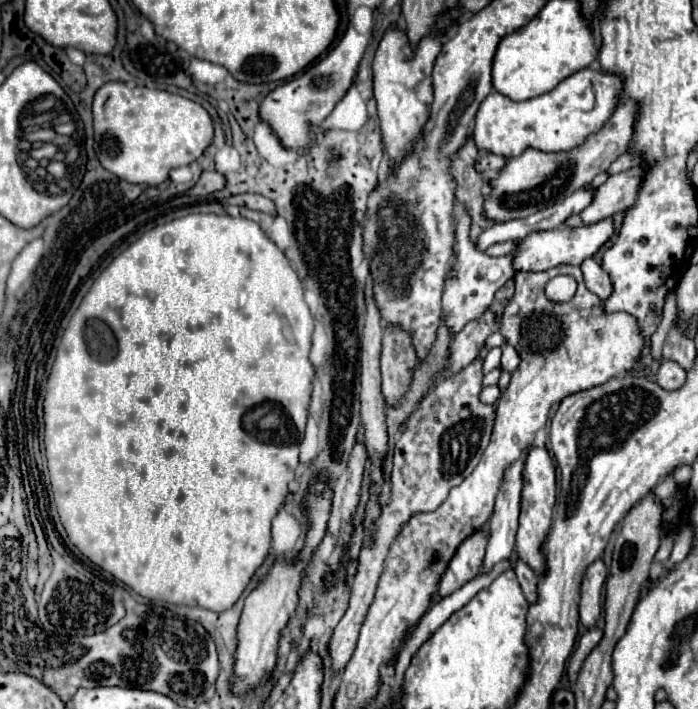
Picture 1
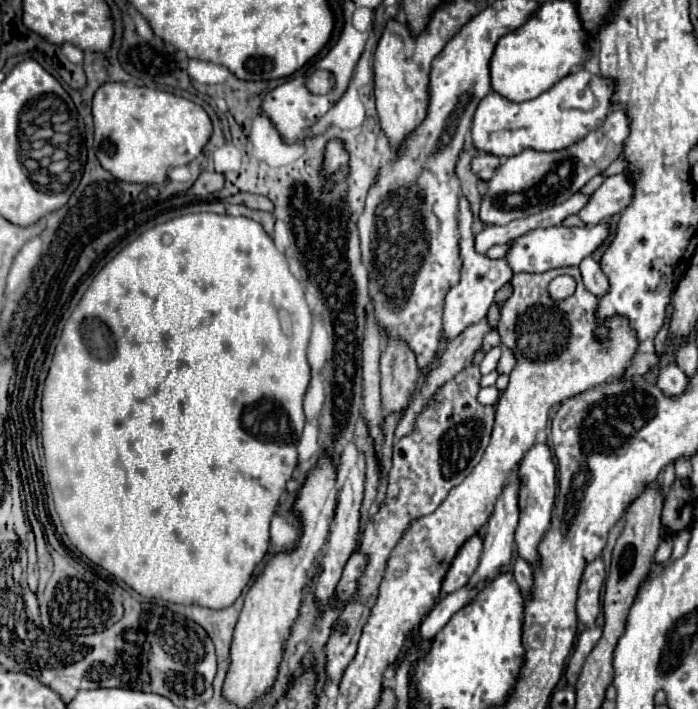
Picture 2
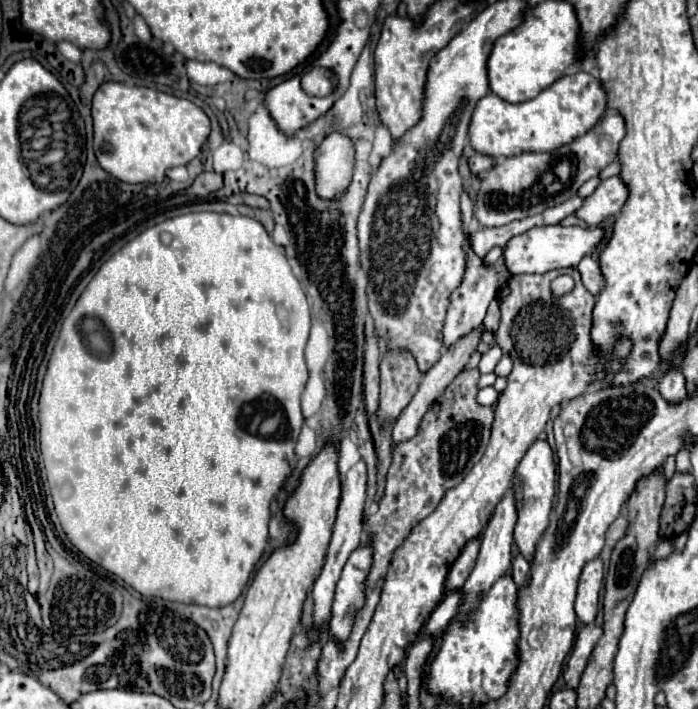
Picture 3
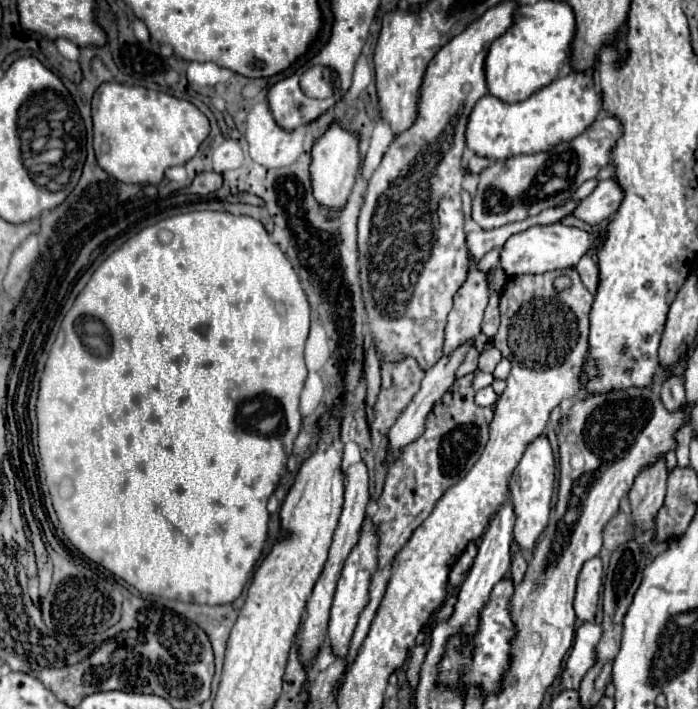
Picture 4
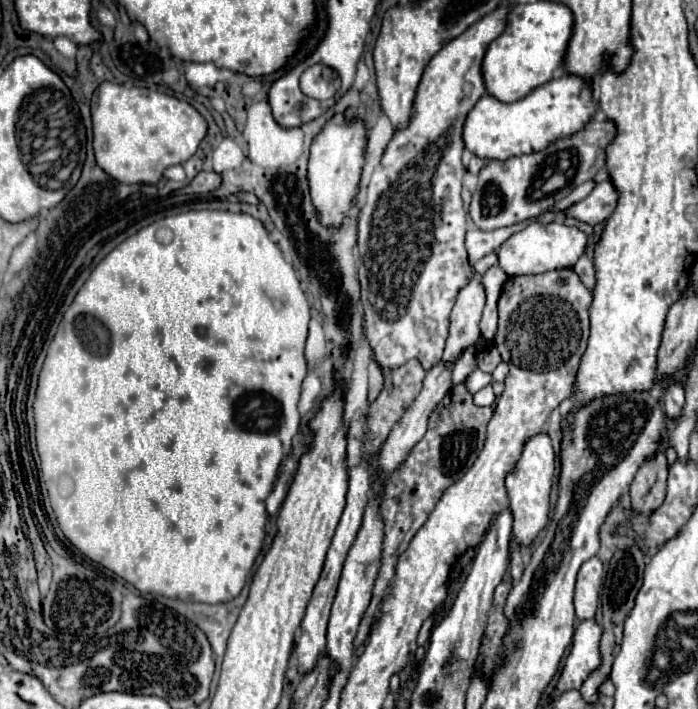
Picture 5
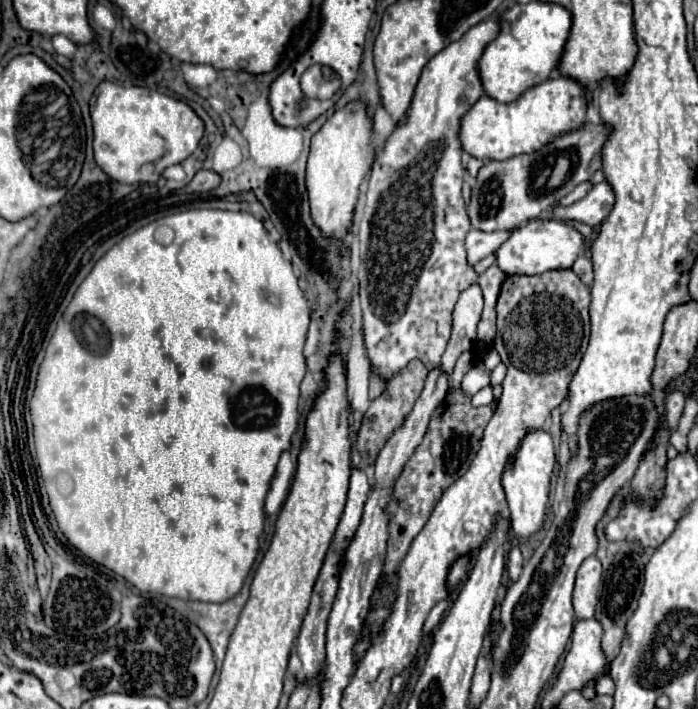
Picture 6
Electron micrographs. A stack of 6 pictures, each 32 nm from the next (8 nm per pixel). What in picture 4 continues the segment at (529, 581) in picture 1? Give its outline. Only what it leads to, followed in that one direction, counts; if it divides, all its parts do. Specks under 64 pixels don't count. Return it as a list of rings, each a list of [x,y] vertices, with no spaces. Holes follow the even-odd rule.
[[[516,552],[516,554],[512,556],[510,574],[512,574],[512,582],[514,582],[514,584],[520,584],[520,580],[522,580],[524,574],[526,574],[526,562],[524,562],[524,558],[520,556],[520,552]]]

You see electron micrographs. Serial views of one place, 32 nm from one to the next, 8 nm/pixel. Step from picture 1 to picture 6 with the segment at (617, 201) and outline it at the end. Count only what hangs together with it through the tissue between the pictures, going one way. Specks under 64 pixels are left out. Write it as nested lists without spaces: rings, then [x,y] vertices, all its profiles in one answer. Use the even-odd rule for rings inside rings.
[[[600,182],[600,184],[594,184],[582,200],[570,206],[556,206],[554,218],[562,222],[574,220],[588,226],[598,226],[610,214],[612,206],[614,206],[614,196],[610,186],[606,182]]]

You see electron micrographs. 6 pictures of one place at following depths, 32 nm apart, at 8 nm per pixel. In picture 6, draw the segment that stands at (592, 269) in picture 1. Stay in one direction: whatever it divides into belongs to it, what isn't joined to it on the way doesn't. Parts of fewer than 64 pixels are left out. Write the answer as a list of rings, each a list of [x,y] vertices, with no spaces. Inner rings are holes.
[[[578,256],[576,262],[572,264],[572,270],[574,270],[574,274],[576,274],[586,286],[592,284],[592,262],[590,262],[590,258]]]

